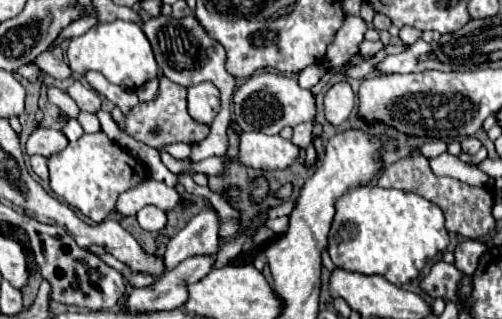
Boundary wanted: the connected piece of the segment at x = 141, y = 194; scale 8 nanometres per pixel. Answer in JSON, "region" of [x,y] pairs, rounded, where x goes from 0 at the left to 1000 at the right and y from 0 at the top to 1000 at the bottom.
{"region":[[[295,555],[239,611],[239,624],[231,630],[231,668],[239,668],[243,680],[271,674],[271,661],[283,655],[287,643],[311,643],[323,661],[339,661],[351,649],[355,630],[359,630],[359,605],[351,599],[351,586],[335,586]]]}

